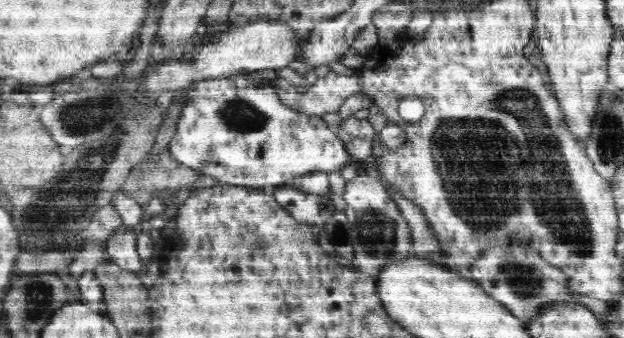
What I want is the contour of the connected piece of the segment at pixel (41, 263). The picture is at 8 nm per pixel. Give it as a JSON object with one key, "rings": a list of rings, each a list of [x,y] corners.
{"rings":[[[22,252],[16,259],[18,270],[22,273],[57,273],[68,267],[75,258],[76,252],[31,254]]]}

